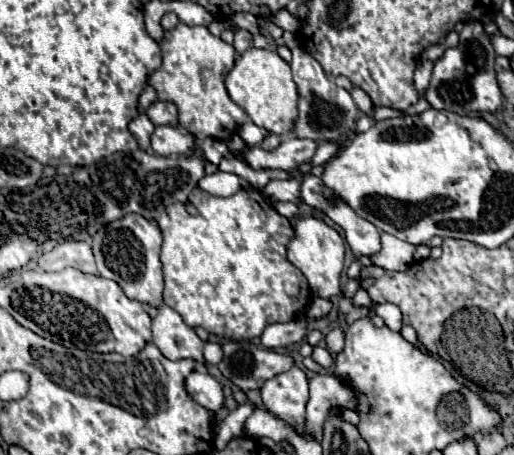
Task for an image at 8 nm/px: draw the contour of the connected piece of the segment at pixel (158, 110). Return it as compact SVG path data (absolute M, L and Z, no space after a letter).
M153 102L147 110L147 116L155 126L179 126L177 108L169 102Z

